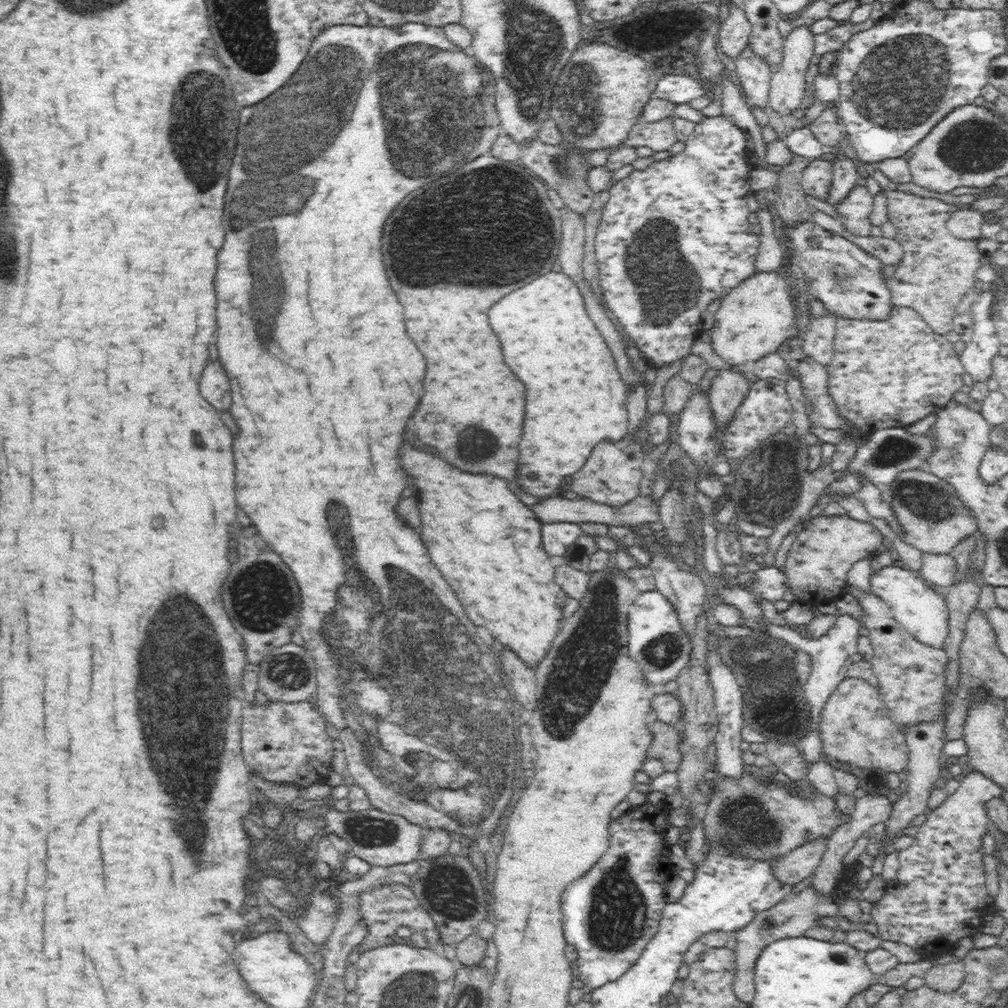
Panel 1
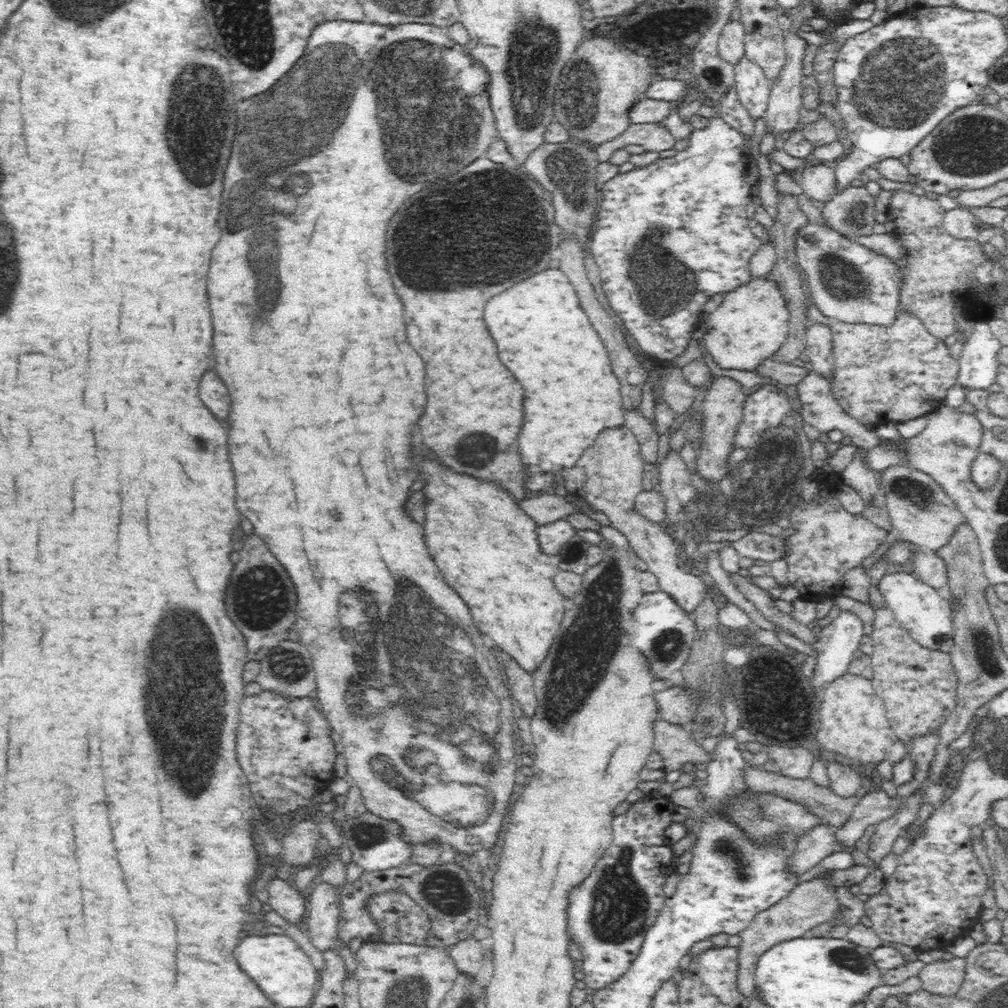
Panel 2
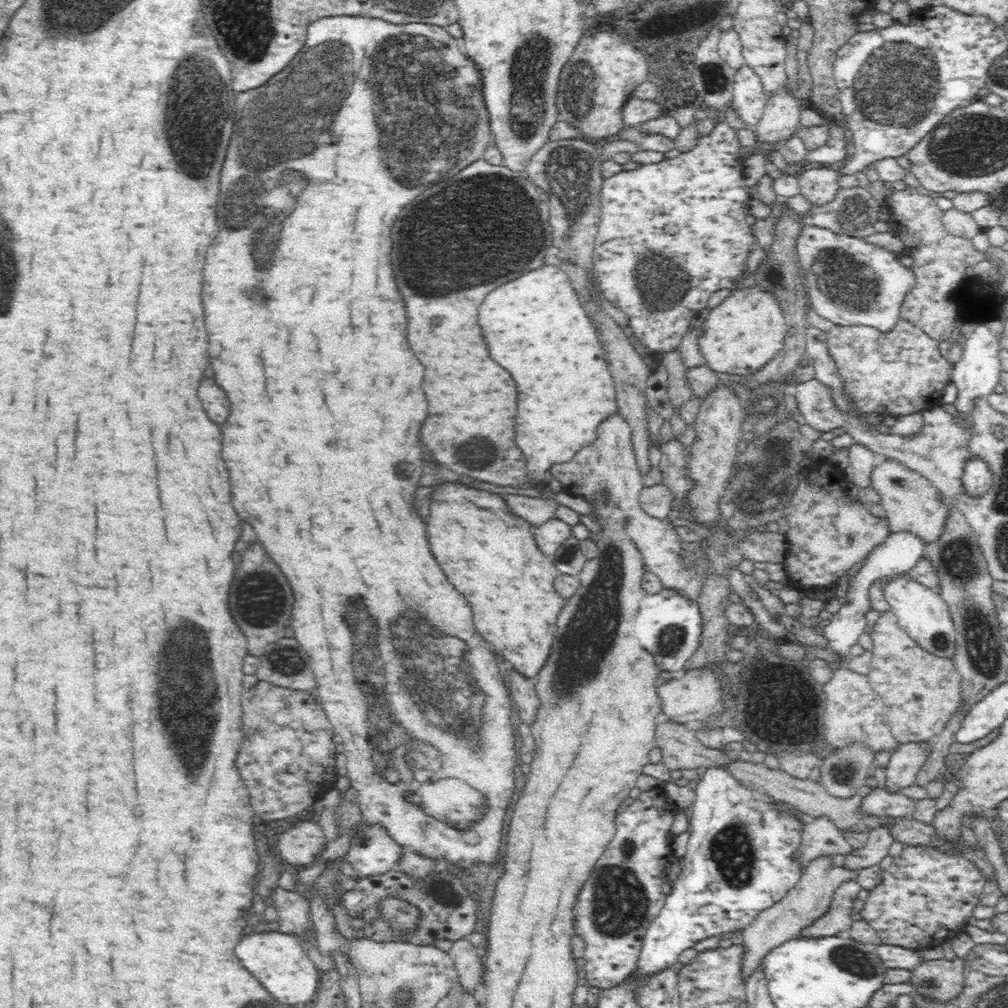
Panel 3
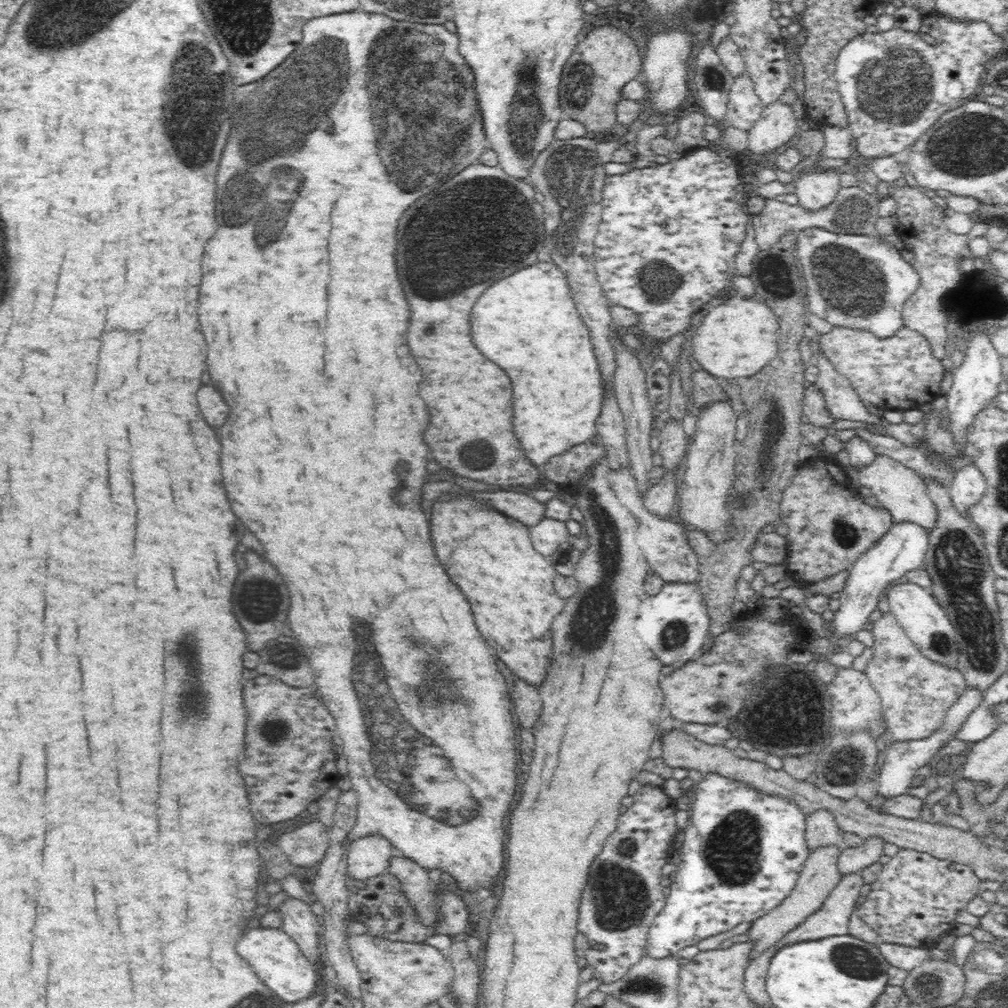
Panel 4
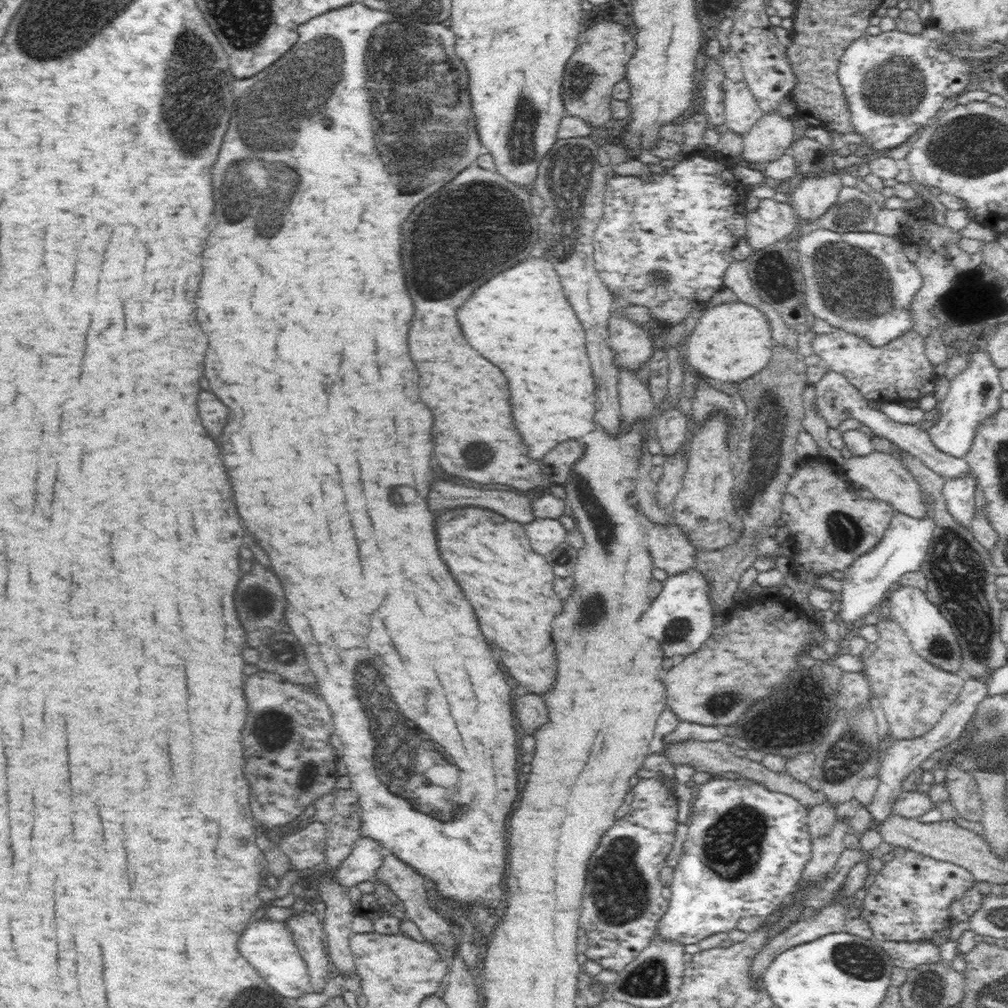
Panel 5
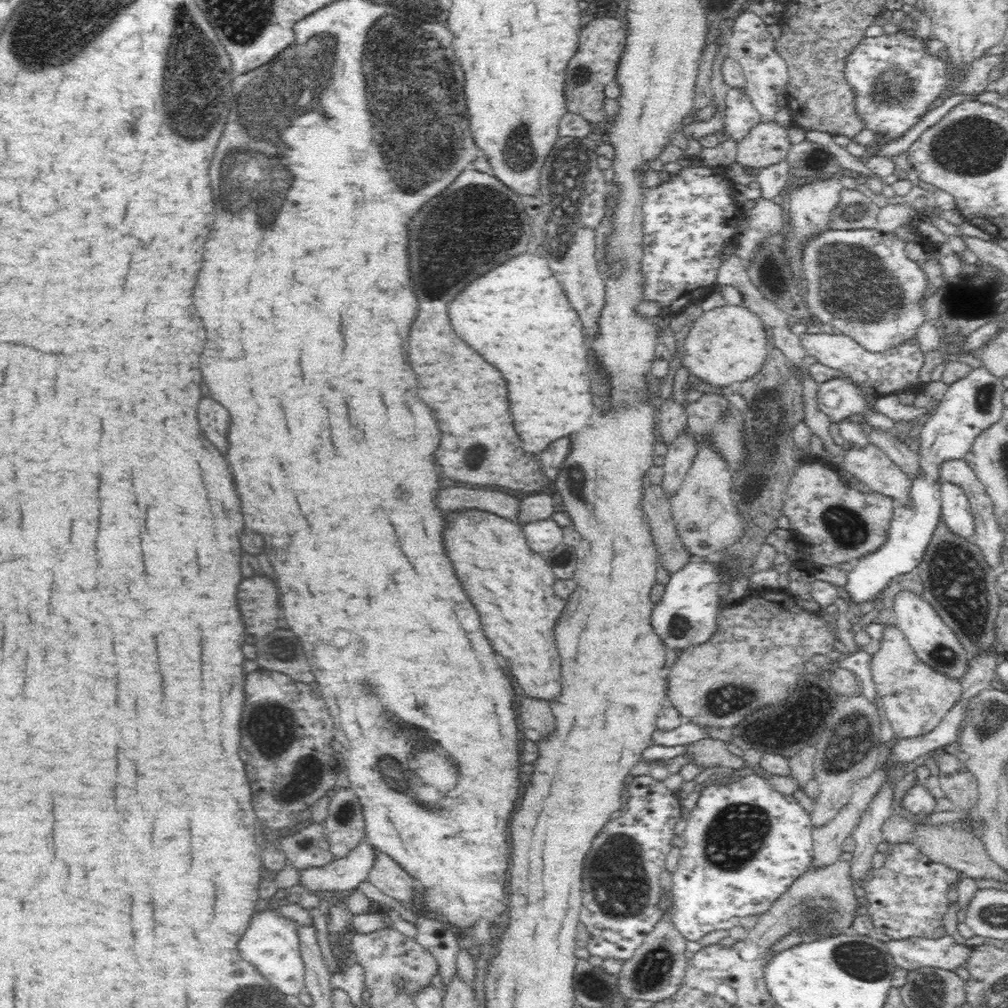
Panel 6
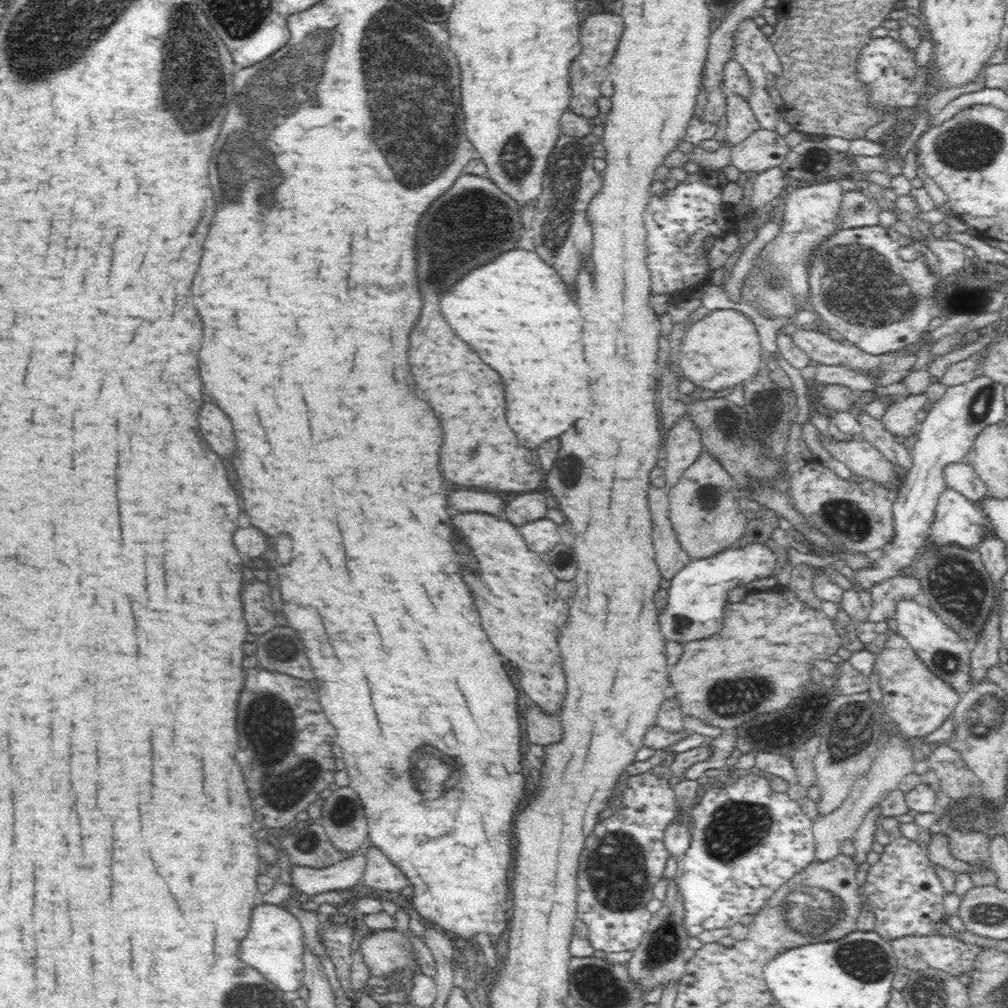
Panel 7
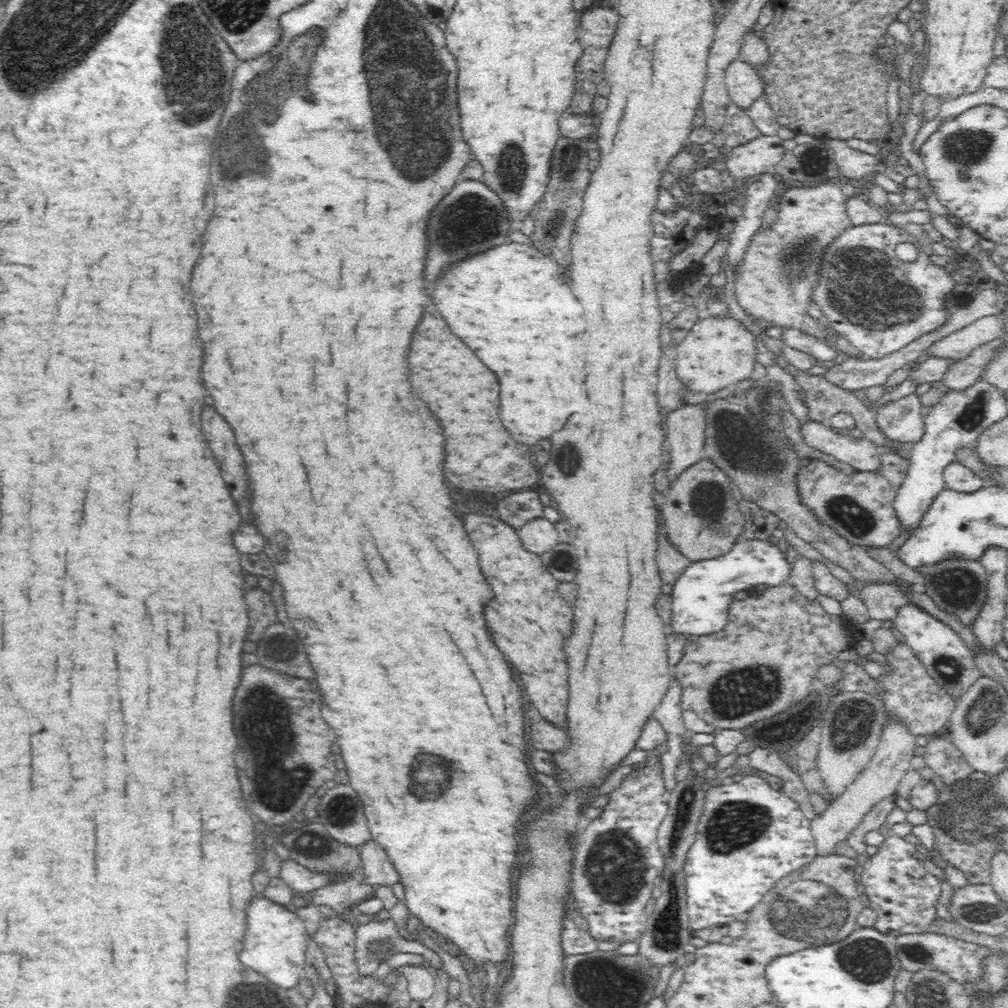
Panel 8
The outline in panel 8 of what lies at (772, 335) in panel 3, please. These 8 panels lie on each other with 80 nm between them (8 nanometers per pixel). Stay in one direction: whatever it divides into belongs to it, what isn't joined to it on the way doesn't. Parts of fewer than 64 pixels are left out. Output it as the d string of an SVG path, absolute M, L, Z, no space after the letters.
M702 315L691 328L678 344L676 354L676 374L688 390L712 394L751 376L758 364L756 339L738 320Z

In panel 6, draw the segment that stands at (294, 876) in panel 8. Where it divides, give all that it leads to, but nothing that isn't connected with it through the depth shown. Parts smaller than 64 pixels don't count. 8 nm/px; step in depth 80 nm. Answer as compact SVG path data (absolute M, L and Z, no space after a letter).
M362 840L345 857L331 860L321 867L299 869L298 884L308 893L352 892L360 882L367 880L375 861L375 850L367 840Z

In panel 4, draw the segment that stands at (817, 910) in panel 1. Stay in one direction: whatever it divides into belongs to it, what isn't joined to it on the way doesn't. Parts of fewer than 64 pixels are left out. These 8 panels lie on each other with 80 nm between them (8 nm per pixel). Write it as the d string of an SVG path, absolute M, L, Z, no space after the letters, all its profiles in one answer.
M835 846L816 847L813 851L809 851L809 857L804 863L802 872L791 894L768 915L757 918L752 922L747 932L749 936L748 941L752 941L753 944L749 960L756 958L760 953L773 947L784 935L787 935L792 929L802 924L802 922L804 922L808 916L812 916L816 910L822 908L824 902L826 902L828 896L830 896L830 891L842 878L842 874L837 867L839 854L840 849Z

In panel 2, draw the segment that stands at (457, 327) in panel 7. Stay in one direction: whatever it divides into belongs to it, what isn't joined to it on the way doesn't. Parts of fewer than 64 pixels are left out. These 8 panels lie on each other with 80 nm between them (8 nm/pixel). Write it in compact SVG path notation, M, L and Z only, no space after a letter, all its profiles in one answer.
M560 269L542 270L536 280L530 278L516 286L510 286L502 294L496 294L496 298L492 298L484 308L484 320L498 346L500 362L508 366L508 370L520 380L524 388L524 418L518 438L524 472L523 486L526 491L534 494L539 490L550 490L556 473L568 466L572 468L604 428L624 425L626 410L620 398L619 380L612 374L606 348L598 332L592 328L588 316L584 314L574 286Z

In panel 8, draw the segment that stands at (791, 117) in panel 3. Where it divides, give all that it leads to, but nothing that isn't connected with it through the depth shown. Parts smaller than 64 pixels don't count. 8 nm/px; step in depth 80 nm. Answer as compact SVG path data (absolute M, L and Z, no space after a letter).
M761 134L727 150L726 168L736 180L749 181L764 173L773 173L776 164L787 152L778 135Z

